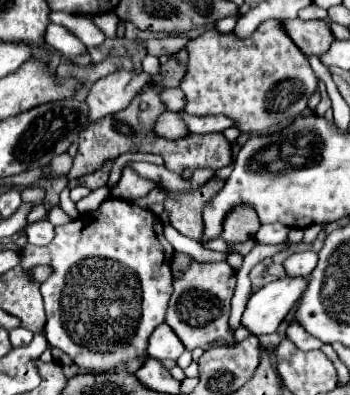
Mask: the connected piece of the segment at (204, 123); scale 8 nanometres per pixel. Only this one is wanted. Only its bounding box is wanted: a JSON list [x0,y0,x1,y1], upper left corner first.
[179,111,233,135]

